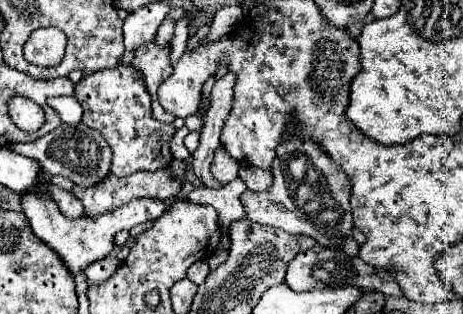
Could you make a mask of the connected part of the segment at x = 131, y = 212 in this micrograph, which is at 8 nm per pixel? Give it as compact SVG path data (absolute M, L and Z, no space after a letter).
M43 174L39 178L35 190L25 190L21 194L21 208L31 222L35 236L39 236L47 246L51 246L73 274L77 274L79 270L85 270L89 264L109 256L109 252L113 250L113 236L119 230L131 230L133 226L143 224L147 220L157 220L165 212L165 202L141 198L141 200L133 200L125 206L119 206L113 212L97 216L97 218L69 220L57 210L57 204L53 204L53 198L49 198L49 194L45 194L45 190L41 190L41 186L45 186L45 182L47 182L47 178Z

